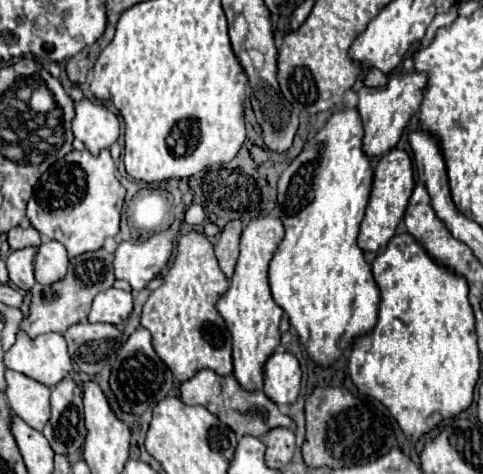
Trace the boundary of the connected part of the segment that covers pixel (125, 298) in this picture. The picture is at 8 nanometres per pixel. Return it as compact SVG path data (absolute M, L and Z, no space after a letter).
M108 287L94 297L88 321L120 325L130 317L130 313L132 313L132 295L126 291Z

